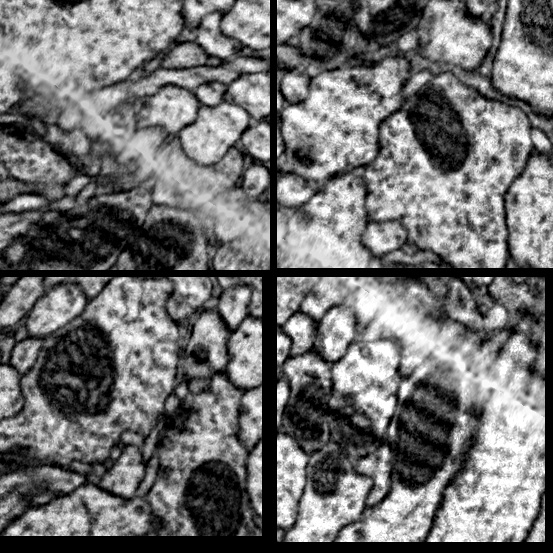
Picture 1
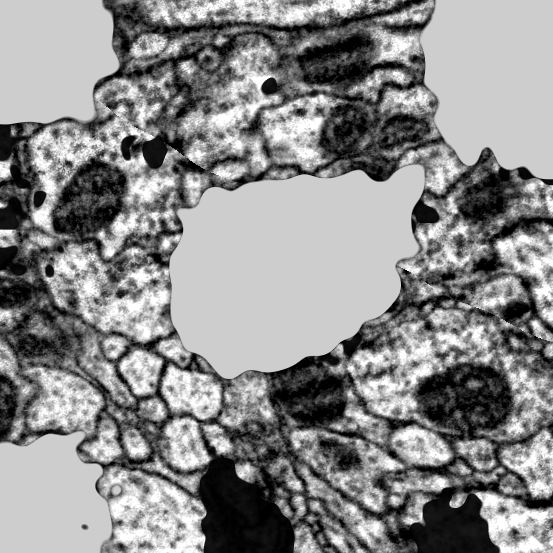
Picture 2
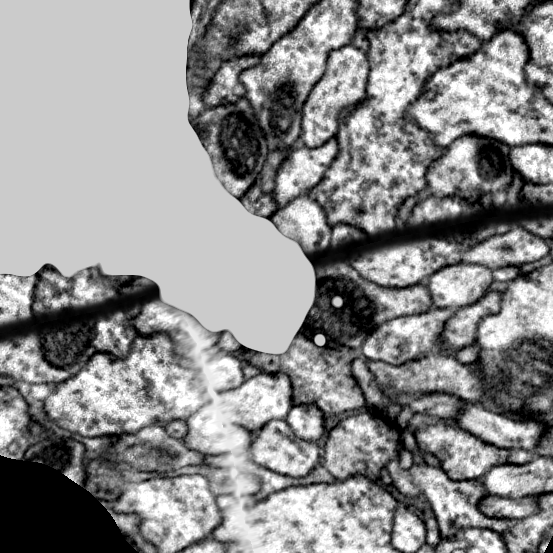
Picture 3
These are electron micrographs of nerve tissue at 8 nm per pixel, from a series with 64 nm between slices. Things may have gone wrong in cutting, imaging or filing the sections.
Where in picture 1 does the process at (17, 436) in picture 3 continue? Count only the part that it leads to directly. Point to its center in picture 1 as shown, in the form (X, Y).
(447, 34)

